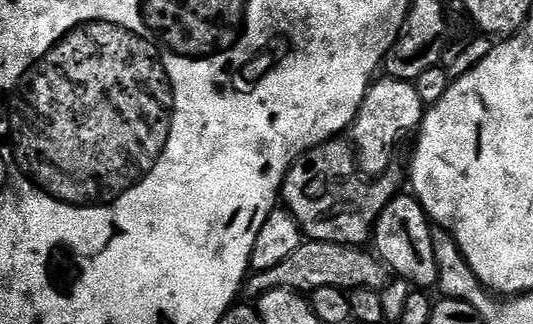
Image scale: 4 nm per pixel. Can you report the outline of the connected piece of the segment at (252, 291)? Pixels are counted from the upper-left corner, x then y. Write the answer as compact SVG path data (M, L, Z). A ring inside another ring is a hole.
M306 239L279 266L271 266L271 270L253 272L243 285L244 295L259 298L276 288L285 288L289 292L312 294L319 286L335 286L342 290L366 288L372 292L380 292L388 286L391 273L372 251L352 244L332 244Z

